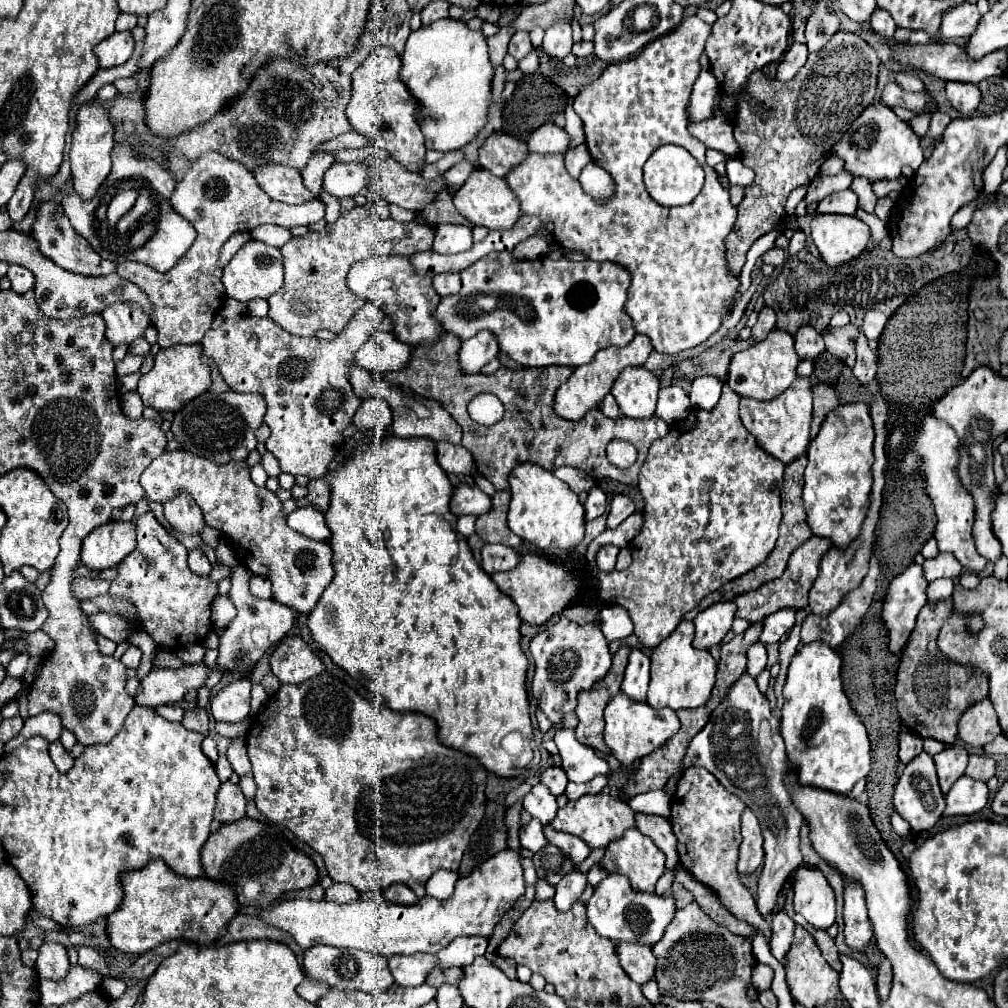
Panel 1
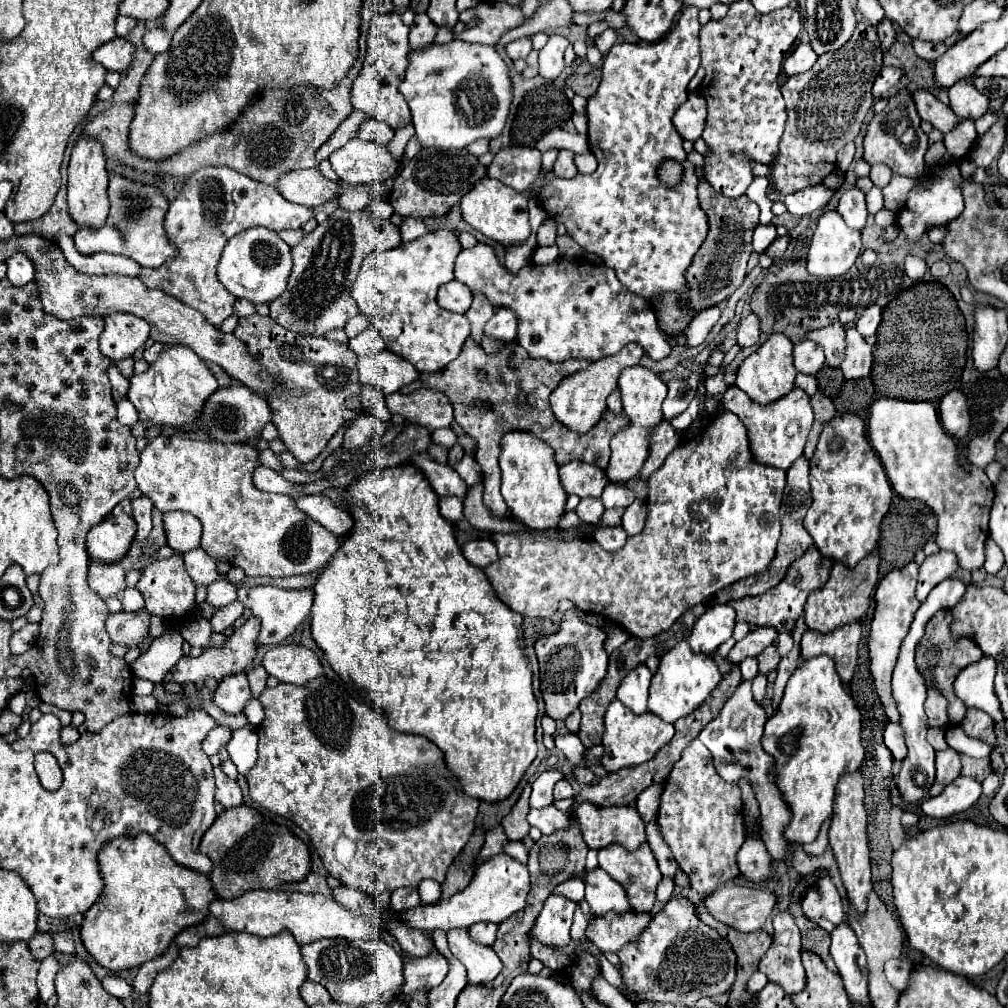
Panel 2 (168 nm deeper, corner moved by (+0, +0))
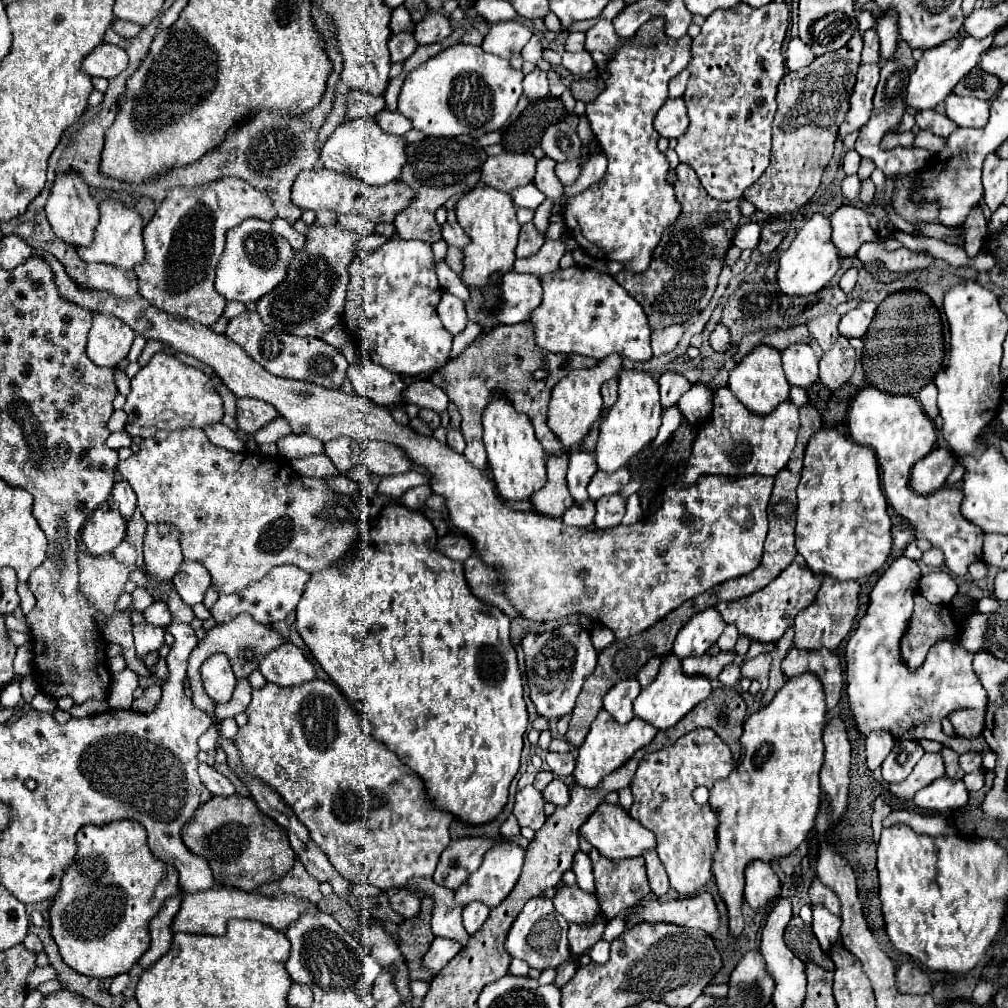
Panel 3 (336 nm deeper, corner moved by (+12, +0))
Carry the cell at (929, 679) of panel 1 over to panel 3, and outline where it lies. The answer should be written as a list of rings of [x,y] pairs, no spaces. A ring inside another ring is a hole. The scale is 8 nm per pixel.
[[[916,592],[914,614],[900,644],[904,662],[910,668],[920,668],[934,642],[954,634],[956,634],[956,626],[950,620],[948,606],[930,604],[924,596],[920,596],[920,592]]]

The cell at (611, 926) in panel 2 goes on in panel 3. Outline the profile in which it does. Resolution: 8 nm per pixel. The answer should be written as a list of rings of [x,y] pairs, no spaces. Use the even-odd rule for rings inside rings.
[[[560,882],[556,886],[556,896],[554,900],[554,908],[568,920],[568,922],[592,922],[596,916],[600,916],[600,908],[598,908],[598,900],[594,894],[582,892],[578,888],[578,884],[566,886],[564,882]]]

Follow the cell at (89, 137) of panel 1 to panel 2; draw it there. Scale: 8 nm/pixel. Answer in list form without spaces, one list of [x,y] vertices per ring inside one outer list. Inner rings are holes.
[[[80,136],[76,146],[72,148],[72,158],[68,166],[68,208],[70,216],[78,226],[98,228],[106,222],[108,216],[106,188],[108,188],[108,172],[102,144],[98,144],[98,140],[86,140],[86,136]]]

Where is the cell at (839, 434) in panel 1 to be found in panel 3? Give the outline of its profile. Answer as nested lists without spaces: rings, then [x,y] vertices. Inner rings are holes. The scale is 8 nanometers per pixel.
[[[820,428],[806,446],[804,468],[802,468],[800,476],[802,478],[800,478],[800,484],[798,484],[798,510],[796,510],[796,550],[798,550],[798,554],[804,556],[810,570],[814,574],[832,576],[836,580],[858,580],[858,578],[864,578],[864,576],[870,576],[870,574],[878,572],[882,568],[882,564],[886,562],[890,550],[892,550],[892,520],[888,516],[888,502],[886,502],[886,496],[882,492],[882,482],[880,482],[880,476],[878,476],[878,462],[876,462],[874,452],[870,448],[862,448],[860,444],[854,444],[852,440],[848,440],[844,434],[840,434],[834,428]]]

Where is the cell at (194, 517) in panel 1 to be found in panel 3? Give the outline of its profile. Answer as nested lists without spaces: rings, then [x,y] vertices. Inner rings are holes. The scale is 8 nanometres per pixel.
[[[150,524],[144,536],[146,574],[158,580],[170,580],[182,560],[178,532],[170,524]]]

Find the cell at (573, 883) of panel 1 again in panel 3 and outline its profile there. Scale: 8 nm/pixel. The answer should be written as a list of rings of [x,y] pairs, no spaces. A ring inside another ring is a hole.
[[[536,896],[526,902],[524,910],[514,920],[514,924],[504,940],[504,948],[512,958],[520,958],[530,968],[536,968],[536,970],[556,968],[558,964],[568,962],[568,960],[572,960],[576,964],[576,958],[572,958],[572,954],[570,954],[566,934],[568,934],[568,922],[564,920],[564,916],[560,916],[554,910],[552,900],[544,898],[544,896]]]

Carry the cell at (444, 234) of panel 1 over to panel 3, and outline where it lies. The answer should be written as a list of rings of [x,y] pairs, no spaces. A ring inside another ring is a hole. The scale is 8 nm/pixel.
[[[392,236],[372,254],[350,262],[344,326],[360,358],[378,362],[396,374],[418,374],[448,360],[452,334],[442,326],[436,306],[444,290],[438,284],[430,244]]]

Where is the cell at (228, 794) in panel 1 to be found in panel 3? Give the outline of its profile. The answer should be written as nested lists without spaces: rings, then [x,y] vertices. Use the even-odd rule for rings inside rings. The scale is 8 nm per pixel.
[[[200,764],[198,772],[200,772],[200,778],[202,778],[204,786],[210,790],[212,796],[232,796],[234,794],[232,782],[226,776],[222,776],[220,772],[216,772],[212,766]]]

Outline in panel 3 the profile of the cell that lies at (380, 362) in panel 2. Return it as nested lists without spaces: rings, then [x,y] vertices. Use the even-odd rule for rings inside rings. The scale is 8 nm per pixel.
[[[380,364],[350,366],[348,380],[352,382],[356,394],[366,396],[376,404],[382,406],[402,404],[402,392],[406,390],[406,382],[402,382],[402,376],[388,372]]]

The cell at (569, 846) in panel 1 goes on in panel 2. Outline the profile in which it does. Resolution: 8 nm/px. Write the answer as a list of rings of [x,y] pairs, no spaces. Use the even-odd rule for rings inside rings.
[[[548,806],[544,810],[530,810],[528,822],[530,822],[530,826],[536,826],[542,834],[552,834],[552,832],[570,828],[568,814],[560,812],[554,806]]]

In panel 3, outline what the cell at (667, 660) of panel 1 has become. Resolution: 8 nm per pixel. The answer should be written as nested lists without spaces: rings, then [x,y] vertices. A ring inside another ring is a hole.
[[[668,654],[660,666],[660,672],[652,684],[642,688],[638,698],[634,700],[634,712],[638,718],[650,722],[658,730],[670,730],[682,716],[686,716],[696,704],[706,700],[712,692],[712,684],[704,676],[686,676],[682,672],[680,658]]]

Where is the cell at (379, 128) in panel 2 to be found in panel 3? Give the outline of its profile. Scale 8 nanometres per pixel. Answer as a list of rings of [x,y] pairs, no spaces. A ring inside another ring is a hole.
[[[384,109],[376,116],[376,122],[378,122],[380,128],[382,128],[384,132],[388,132],[388,134],[398,134],[398,136],[402,136],[402,134],[406,134],[408,130],[412,130],[410,120],[406,120],[406,116],[398,114],[398,111],[390,112]]]

